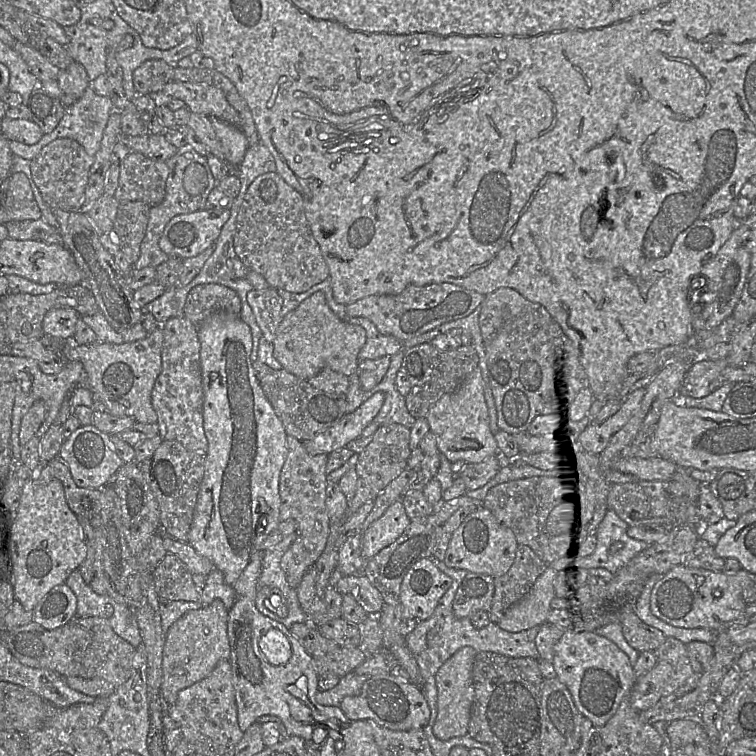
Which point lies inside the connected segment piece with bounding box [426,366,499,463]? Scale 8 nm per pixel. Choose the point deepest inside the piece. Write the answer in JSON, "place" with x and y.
{"place":[460,420]}

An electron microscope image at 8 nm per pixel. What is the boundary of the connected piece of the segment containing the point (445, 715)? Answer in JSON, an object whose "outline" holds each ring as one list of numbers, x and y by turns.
{"outline":[[462,647,451,655,437,671,438,714,433,726,433,733,440,740,450,740,468,734,474,700,473,665,477,653,473,647]]}

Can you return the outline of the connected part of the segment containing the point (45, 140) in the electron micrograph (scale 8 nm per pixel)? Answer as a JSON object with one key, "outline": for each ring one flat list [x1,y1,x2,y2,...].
{"outline":[[89,86,79,100,68,107,65,107,63,118,51,133,44,134,39,142,34,145,10,141,10,149,13,155,32,161,47,144,56,139,69,138,77,141,85,149,88,155,94,156,100,148,107,121,113,111,115,110,111,99,108,96,98,96,91,86]]}

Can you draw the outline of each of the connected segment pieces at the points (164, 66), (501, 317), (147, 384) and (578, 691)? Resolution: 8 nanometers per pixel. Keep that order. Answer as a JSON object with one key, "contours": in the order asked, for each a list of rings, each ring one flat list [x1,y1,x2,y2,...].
{"contours":[[[147,60,133,72,133,84,137,95,157,95,161,100,161,90,173,80,174,68,163,60]],[[504,287,499,288,486,295,483,303,481,304,481,307,482,308,480,311,479,326,486,351,488,376,492,394,496,404,498,426,500,430,504,430,511,435,526,432,528,431,528,428,532,421,541,414,541,408,548,408,548,413,555,414,555,411,559,406,572,407,578,396,584,391,589,390,589,381,581,364,575,344,573,343,571,338,564,333,560,325,543,306,527,300,515,289]],[[160,324,148,337,134,342,112,344,96,341,78,344,75,340,63,341,60,353,68,361,80,361,87,374,86,385,98,394,106,405,106,412,113,416,128,416,137,423,157,422,151,394,162,370,163,325]],[[565,630,555,645,552,660,556,676,568,688,577,709,589,718,595,727,605,725,616,713,621,702,629,696,636,683,636,674,628,655,610,639,592,631]]]}

